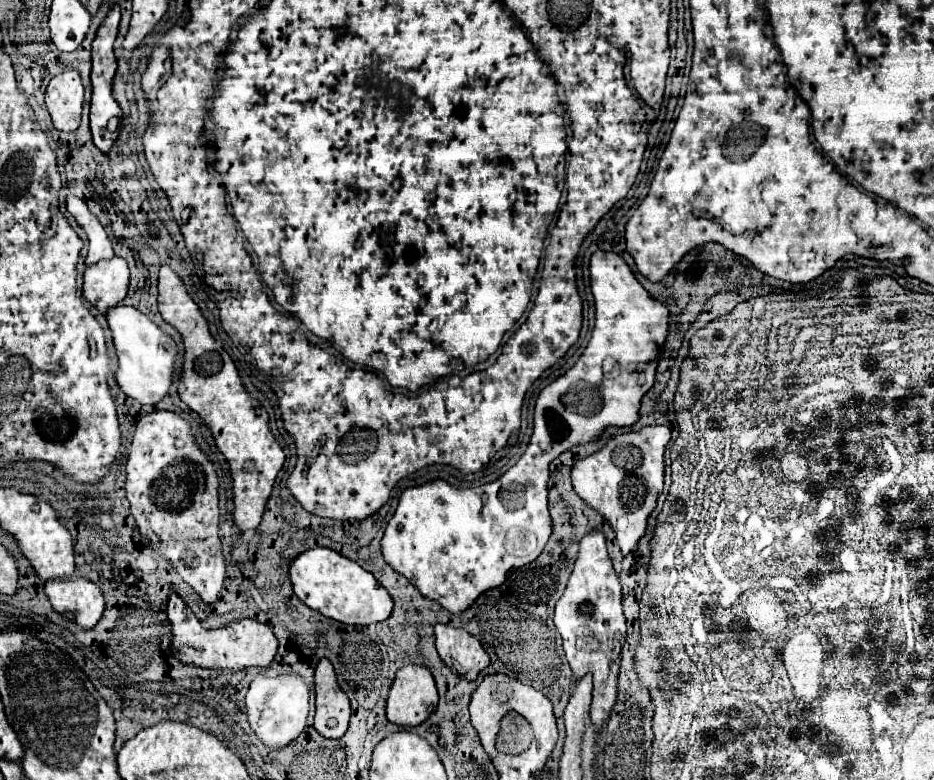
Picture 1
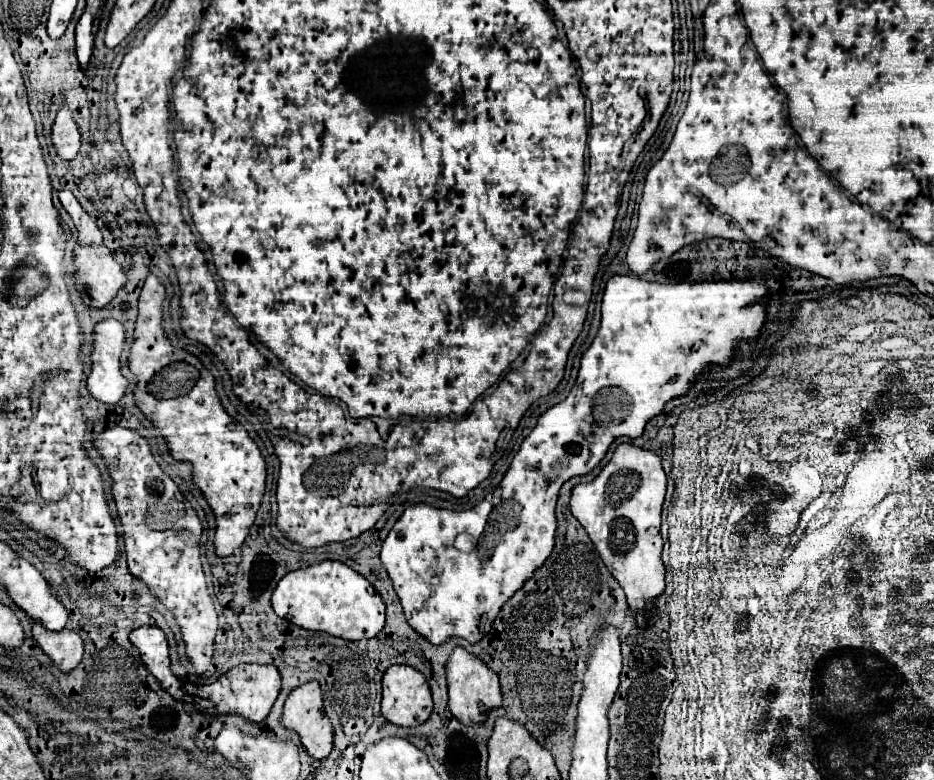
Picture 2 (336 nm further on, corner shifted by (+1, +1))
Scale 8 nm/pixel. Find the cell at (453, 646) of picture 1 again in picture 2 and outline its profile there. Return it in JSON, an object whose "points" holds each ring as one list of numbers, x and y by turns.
{"points":[[457,646,449,660,447,660,447,686,449,686,449,712,459,718,463,724,483,722,483,714,487,714,491,708,501,706,501,690,499,690,499,678,489,666,475,654,467,652,463,646]]}

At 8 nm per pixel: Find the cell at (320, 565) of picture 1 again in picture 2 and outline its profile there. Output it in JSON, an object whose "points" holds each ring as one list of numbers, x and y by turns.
{"points":[[335,560,285,574,273,592,273,610,301,628,327,632,345,640,373,638,385,624,385,602,379,592,359,572]]}

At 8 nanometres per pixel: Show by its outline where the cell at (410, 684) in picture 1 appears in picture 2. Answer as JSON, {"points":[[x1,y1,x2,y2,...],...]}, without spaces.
{"points":[[395,664,383,676,383,716,397,726,413,728,423,724,433,712,427,678,413,666]]}

